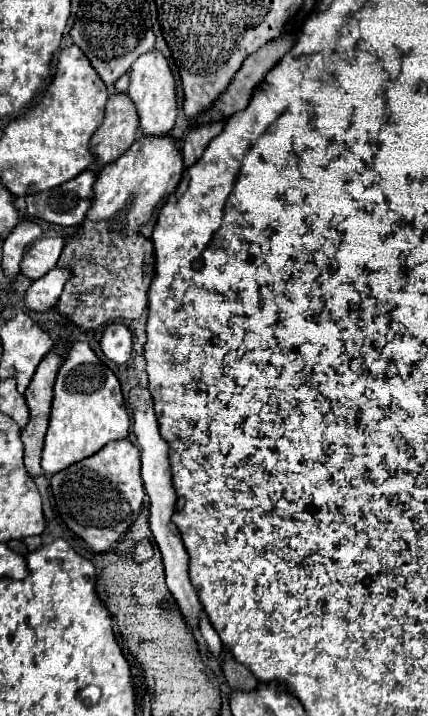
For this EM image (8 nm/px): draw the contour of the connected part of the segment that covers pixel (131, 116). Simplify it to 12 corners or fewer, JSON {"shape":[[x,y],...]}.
{"shape":[[112,91],[92,137],[96,171],[136,139],[140,117],[128,93]]}

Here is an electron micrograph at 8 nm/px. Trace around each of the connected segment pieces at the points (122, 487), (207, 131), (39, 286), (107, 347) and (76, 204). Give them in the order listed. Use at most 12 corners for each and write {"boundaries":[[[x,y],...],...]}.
{"boundaries":[[[110,441],[52,475],[64,523],[108,551],[142,509],[140,449]],[[226,121],[192,127],[182,143],[184,167],[194,165]],[[54,267],[26,291],[26,307],[46,311],[72,277]],[[124,323],[104,329],[100,347],[114,363],[132,353],[132,331]],[[96,173],[28,195],[28,215],[62,227],[82,225]]]}

